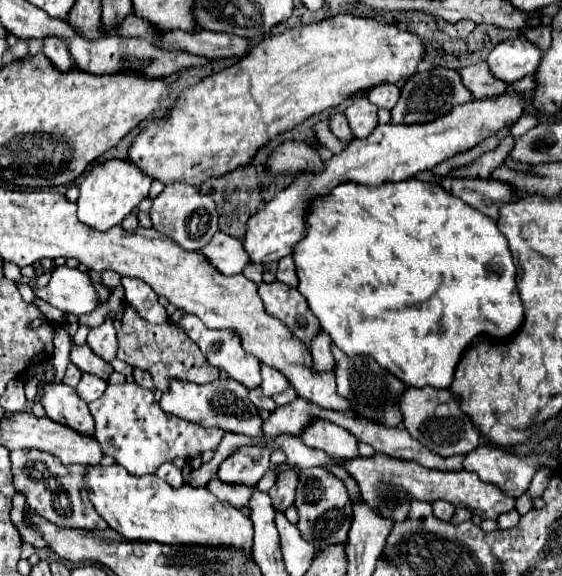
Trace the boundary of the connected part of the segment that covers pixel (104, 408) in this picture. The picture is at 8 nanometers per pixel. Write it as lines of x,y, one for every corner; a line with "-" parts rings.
124,382
118,386
108,384
102,398
90,402
88,406
96,420
96,440
100,442
102,452
110,454
114,462
124,466
132,476
154,474
156,468
168,460
190,460
206,450
214,450
225,435
220,428
204,428
200,424
166,414
152,390
146,390
136,382

